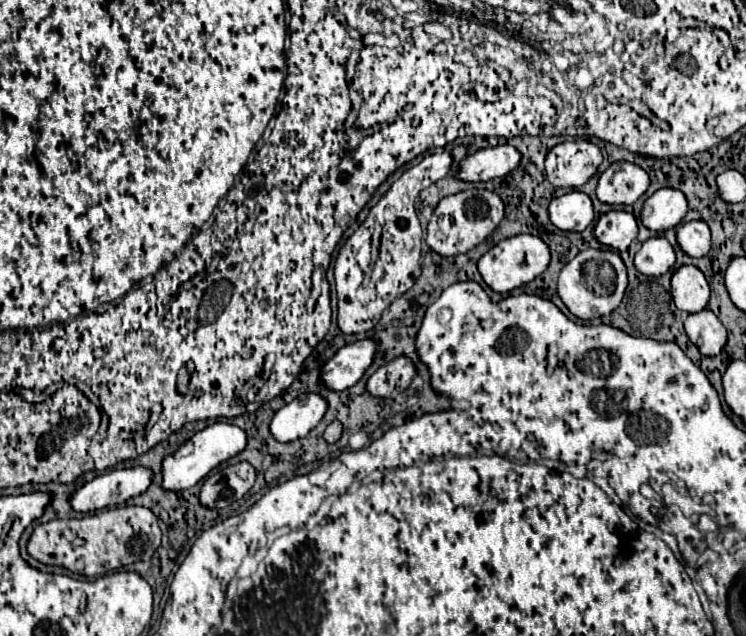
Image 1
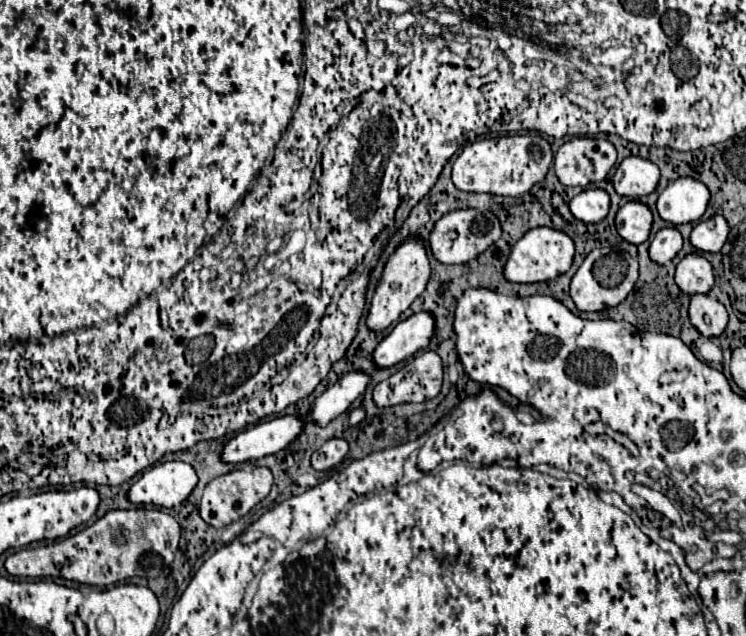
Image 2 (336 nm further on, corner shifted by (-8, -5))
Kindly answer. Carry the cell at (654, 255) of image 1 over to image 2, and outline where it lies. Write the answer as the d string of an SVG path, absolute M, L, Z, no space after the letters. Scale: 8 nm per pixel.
M667 226L655 234L655 238L649 246L649 258L655 264L663 266L665 262L673 260L679 254L679 250L681 250L681 234L677 228Z

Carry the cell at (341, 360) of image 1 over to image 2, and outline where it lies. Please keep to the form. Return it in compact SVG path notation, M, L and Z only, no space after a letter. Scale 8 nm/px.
M419 312L399 322L375 348L373 362L377 368L391 368L429 344L433 334L433 316Z

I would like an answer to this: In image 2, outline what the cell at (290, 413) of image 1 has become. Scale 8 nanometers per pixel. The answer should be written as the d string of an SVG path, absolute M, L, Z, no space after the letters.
M349 372L337 384L329 386L311 404L311 418L317 426L325 428L331 420L341 416L353 400L357 400L367 388L369 376L363 372Z

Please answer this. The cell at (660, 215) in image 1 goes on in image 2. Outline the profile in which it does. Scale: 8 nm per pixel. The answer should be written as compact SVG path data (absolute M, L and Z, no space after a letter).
M677 178L669 184L657 200L659 216L673 224L687 224L697 222L709 204L709 190L705 184L693 178Z

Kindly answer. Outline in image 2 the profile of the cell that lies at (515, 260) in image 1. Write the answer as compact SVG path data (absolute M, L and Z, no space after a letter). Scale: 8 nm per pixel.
M533 228L511 248L503 274L509 282L517 282L517 284L551 280L565 274L571 268L573 254L575 254L573 240L565 232L559 232L553 228Z

